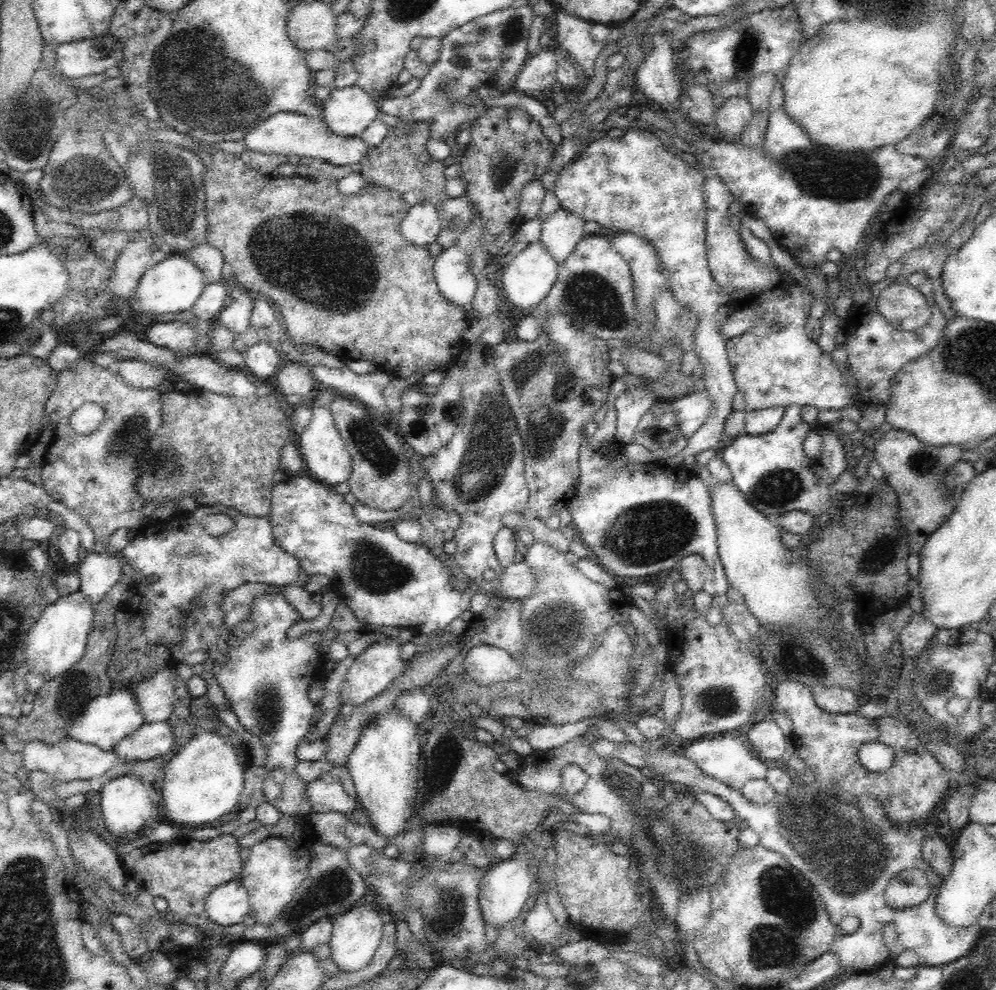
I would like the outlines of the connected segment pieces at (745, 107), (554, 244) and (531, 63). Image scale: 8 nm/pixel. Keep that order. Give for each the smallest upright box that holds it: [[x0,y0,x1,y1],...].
[[713,96,753,139],[539,207,586,265],[513,49,563,96]]

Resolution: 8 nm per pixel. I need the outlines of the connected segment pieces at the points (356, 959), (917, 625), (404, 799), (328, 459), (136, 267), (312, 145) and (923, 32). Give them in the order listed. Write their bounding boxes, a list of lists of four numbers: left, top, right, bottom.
[[329,905,385,972],[899,613,939,658],[345,710,422,839],[297,388,352,484],[108,233,157,298],[243,112,366,166],[782,14,955,152]]

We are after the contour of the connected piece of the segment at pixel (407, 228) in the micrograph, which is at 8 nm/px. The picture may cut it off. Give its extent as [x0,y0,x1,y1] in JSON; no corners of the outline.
[399,202,441,247]

